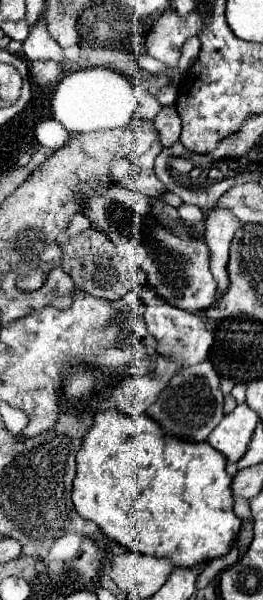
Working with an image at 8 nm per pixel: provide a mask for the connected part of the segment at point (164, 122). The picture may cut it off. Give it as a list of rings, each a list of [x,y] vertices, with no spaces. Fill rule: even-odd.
[[[167,106],[159,112],[155,120],[155,128],[159,132],[159,142],[163,148],[169,148],[177,142],[179,132],[181,132],[181,120],[179,120],[175,106]]]

